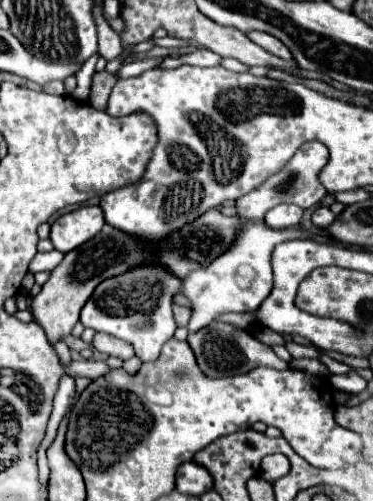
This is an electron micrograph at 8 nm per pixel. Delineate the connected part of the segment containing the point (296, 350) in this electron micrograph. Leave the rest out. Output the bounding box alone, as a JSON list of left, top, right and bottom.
[285,343,319,357]

